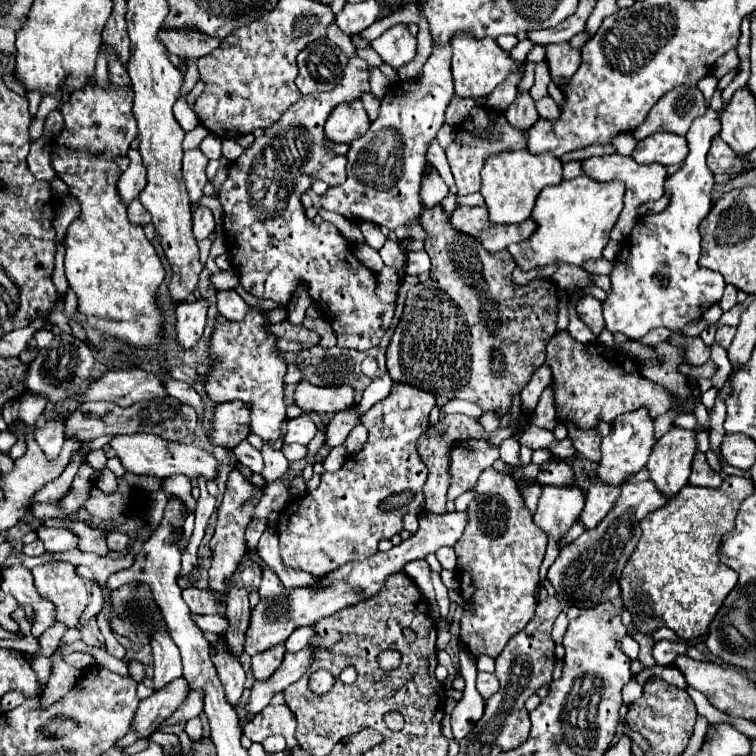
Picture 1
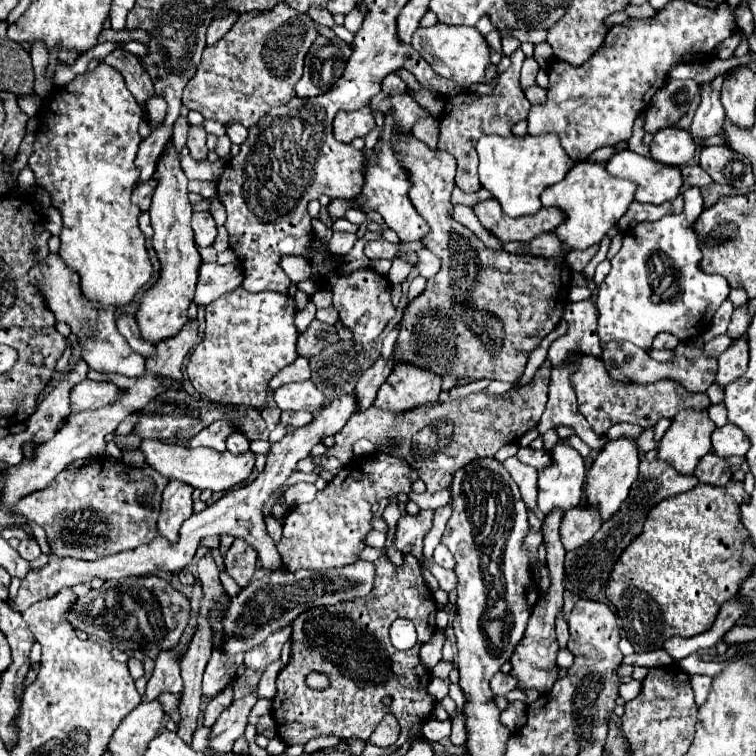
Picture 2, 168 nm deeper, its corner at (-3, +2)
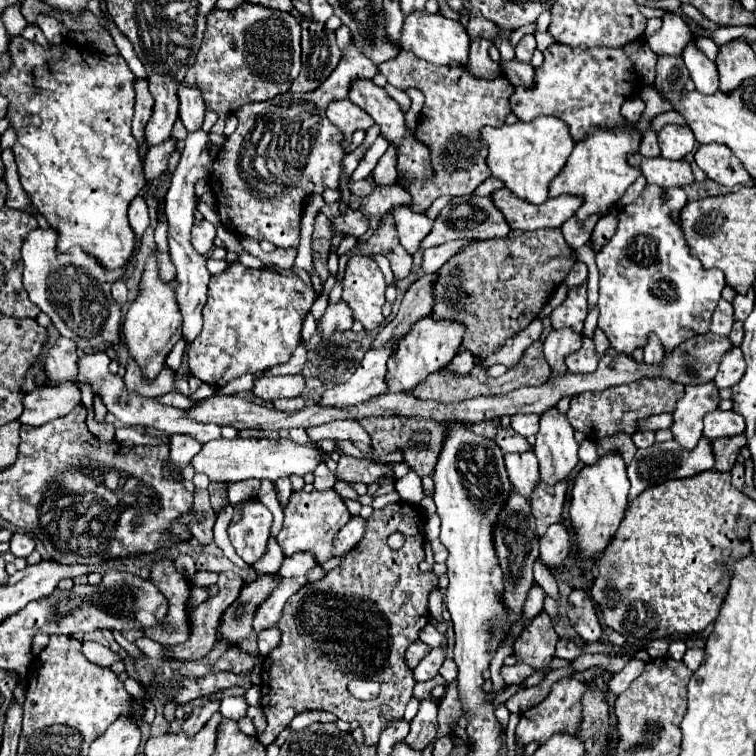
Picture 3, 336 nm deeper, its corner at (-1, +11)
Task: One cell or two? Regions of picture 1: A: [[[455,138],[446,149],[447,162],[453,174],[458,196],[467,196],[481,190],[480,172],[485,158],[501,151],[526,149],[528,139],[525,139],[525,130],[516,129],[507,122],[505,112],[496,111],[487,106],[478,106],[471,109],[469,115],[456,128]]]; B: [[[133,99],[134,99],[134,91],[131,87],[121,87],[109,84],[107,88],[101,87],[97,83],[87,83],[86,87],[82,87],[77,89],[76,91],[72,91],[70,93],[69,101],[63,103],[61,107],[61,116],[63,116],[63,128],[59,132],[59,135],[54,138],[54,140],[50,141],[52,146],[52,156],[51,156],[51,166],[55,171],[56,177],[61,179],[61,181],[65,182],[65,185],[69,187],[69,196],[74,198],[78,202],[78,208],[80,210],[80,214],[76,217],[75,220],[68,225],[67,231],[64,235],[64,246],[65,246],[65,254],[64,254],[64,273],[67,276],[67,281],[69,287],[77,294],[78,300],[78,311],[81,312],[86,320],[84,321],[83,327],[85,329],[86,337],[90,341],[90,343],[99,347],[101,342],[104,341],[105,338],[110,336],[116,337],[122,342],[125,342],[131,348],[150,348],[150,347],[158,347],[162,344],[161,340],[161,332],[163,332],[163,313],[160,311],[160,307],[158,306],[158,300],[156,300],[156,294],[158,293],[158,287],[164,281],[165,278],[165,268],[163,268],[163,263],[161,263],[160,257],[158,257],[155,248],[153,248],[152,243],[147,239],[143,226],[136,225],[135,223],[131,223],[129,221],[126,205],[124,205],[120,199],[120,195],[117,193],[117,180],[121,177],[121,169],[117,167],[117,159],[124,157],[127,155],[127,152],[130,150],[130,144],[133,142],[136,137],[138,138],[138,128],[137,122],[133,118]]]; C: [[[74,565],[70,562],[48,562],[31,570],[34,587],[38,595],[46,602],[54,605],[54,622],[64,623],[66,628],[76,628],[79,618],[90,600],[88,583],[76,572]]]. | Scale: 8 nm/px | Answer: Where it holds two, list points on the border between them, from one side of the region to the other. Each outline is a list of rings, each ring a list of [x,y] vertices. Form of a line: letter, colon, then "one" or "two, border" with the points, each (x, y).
A: one
B: one
C: one

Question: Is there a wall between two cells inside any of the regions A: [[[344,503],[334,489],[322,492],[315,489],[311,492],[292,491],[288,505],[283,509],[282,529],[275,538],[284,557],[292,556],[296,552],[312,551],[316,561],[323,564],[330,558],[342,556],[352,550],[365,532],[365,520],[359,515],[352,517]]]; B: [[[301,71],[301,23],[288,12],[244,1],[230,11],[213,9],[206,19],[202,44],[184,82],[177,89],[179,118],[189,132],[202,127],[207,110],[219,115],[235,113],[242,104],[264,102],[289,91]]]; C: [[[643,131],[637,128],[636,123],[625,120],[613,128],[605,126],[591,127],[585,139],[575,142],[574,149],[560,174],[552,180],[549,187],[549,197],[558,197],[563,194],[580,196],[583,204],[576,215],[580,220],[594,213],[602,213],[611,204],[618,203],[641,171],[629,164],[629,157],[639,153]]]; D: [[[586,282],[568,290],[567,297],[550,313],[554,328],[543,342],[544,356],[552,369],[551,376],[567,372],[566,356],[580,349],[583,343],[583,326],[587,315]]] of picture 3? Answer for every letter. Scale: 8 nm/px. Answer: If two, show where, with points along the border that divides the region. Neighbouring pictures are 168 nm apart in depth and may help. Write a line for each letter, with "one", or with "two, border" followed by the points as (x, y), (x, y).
A: two, border (351, 516), (333, 538), (331, 557)
B: two, border (183, 82), (196, 86), (201, 91), (203, 102), (207, 109)
C: one
D: two, border (554, 329), (571, 327), (581, 333)

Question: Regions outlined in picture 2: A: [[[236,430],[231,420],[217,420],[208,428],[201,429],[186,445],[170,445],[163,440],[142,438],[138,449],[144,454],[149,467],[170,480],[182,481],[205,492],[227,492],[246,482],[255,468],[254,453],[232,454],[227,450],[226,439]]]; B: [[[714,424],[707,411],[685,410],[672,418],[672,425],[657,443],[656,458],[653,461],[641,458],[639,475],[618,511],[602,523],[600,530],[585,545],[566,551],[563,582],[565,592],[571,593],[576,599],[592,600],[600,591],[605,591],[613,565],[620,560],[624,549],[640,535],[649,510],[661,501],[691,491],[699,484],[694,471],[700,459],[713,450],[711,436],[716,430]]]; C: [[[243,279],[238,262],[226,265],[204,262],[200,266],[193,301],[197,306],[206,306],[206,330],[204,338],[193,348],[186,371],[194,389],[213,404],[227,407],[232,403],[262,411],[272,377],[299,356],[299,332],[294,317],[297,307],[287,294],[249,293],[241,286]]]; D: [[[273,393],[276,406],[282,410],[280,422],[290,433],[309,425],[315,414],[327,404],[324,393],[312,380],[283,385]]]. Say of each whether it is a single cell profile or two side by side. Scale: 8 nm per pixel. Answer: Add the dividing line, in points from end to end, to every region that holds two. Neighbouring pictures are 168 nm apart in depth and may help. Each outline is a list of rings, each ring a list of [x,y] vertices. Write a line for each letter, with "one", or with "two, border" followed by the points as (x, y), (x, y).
A: two, border (186, 445), (189, 447), (202, 445), (215, 450), (226, 450)
B: two, border (655, 459), (667, 462), (682, 474), (693, 474)
C: two, border (241, 286), (224, 293), (206, 306)
D: two, border (282, 410), (307, 410), (314, 414)

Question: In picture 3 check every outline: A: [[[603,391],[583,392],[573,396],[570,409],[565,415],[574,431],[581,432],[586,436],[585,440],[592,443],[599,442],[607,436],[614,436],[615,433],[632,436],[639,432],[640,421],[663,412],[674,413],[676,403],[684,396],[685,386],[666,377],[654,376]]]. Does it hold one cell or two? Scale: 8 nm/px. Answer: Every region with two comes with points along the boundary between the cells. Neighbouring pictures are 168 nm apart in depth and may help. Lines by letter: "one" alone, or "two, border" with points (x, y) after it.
A: one

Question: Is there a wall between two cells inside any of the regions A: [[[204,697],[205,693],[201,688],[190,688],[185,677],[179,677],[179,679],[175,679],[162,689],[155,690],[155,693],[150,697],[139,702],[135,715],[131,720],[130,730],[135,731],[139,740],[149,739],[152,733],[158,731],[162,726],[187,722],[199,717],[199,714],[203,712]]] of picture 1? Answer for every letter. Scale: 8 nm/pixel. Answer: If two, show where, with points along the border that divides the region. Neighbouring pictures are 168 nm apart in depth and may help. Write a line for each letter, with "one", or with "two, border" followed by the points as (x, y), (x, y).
A: two, border (190, 688), (185, 698), (161, 726)

